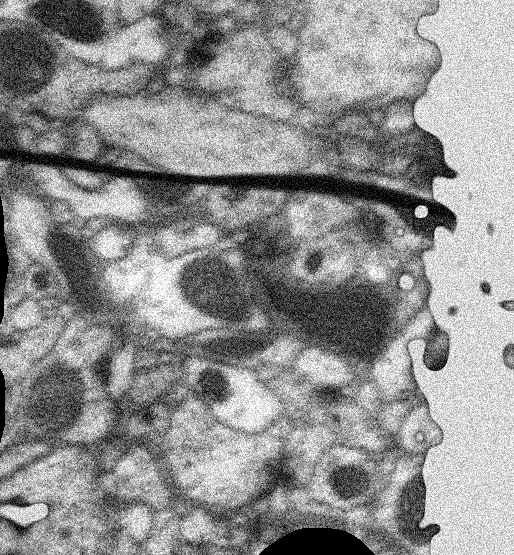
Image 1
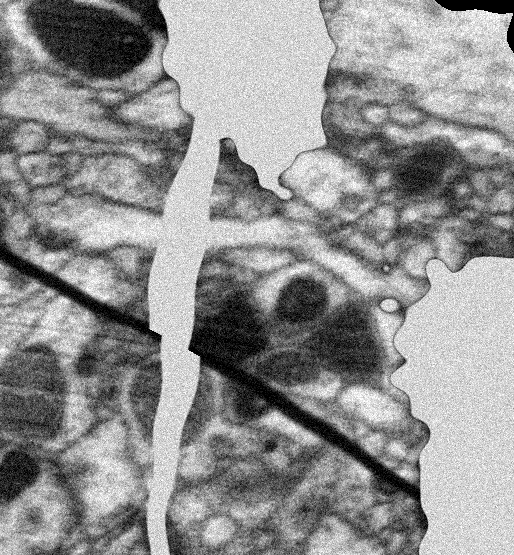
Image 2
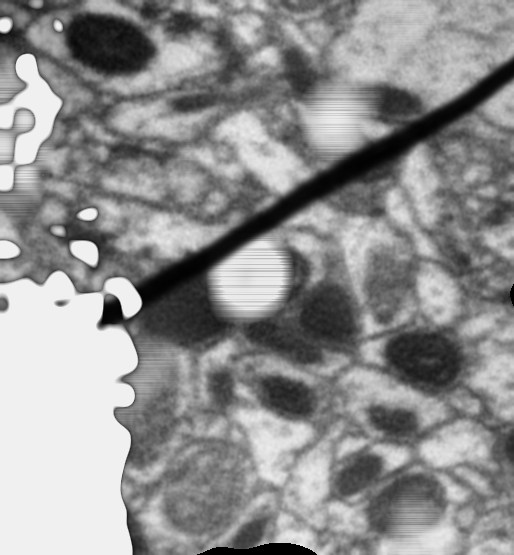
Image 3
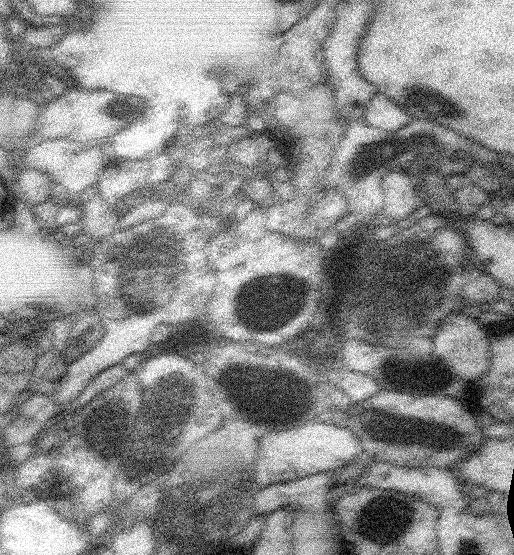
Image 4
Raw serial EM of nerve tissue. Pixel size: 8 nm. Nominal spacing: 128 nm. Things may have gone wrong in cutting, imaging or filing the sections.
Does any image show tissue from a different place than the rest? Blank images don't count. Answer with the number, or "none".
none

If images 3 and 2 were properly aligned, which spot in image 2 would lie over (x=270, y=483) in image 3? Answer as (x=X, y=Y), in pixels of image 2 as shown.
(x=311, y=480)

